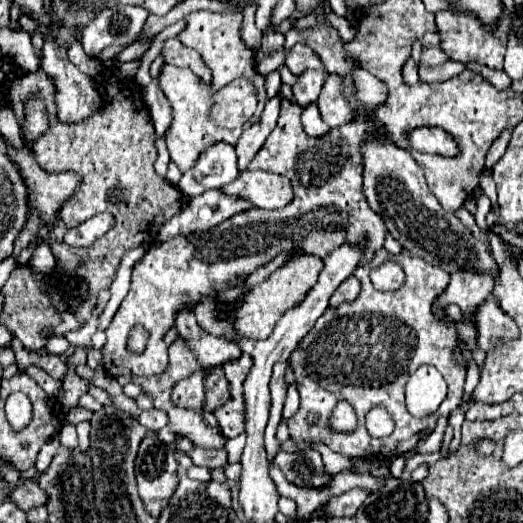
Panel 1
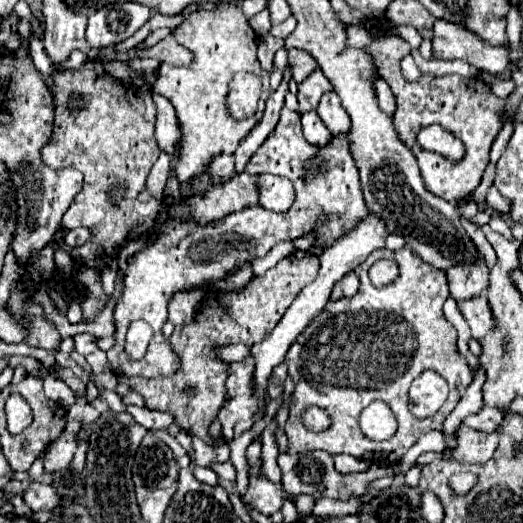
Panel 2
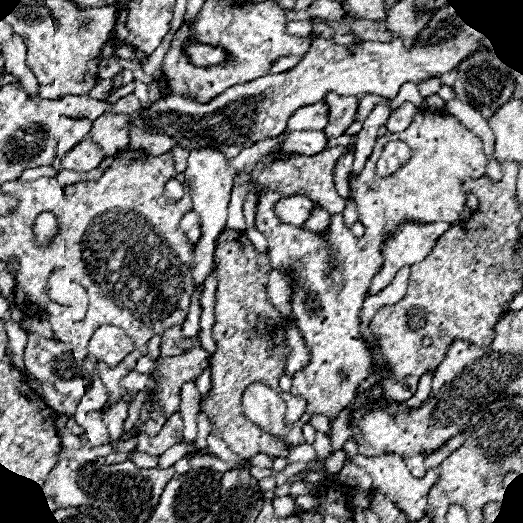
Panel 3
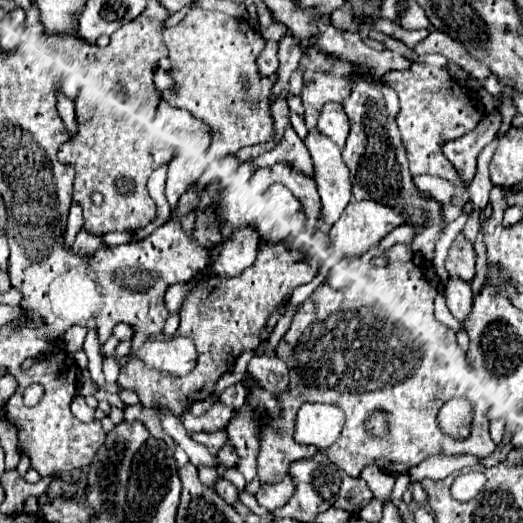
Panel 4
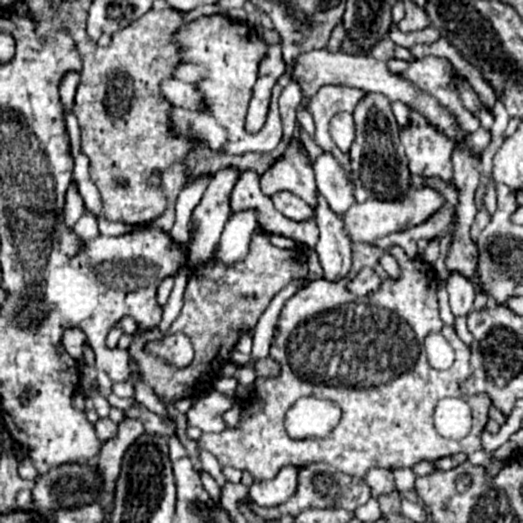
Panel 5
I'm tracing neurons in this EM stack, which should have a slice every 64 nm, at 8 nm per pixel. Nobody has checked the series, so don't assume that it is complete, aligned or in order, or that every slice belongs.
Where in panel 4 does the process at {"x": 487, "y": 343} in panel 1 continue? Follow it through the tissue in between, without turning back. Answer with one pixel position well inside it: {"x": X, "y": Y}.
{"x": 459, "y": 296}

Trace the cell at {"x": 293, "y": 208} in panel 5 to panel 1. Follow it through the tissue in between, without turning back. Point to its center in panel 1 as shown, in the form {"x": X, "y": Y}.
{"x": 267, "y": 190}

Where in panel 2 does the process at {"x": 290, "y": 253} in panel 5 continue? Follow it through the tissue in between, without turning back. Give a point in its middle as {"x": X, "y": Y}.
{"x": 245, "y": 316}

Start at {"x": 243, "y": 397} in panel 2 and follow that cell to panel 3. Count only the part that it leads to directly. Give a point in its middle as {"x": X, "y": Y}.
{"x": 171, "y": 373}

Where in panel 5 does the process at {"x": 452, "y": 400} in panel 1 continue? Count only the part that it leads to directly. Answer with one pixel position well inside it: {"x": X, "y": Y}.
{"x": 367, "y": 354}

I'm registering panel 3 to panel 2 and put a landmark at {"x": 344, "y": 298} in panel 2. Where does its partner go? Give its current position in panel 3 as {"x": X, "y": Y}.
{"x": 178, "y": 238}

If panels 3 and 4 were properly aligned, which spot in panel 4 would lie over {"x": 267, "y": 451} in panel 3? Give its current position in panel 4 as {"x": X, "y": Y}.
{"x": 134, "y": 389}

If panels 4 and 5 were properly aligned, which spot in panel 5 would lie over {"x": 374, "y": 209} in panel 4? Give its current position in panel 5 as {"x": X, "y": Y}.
{"x": 378, "y": 212}

